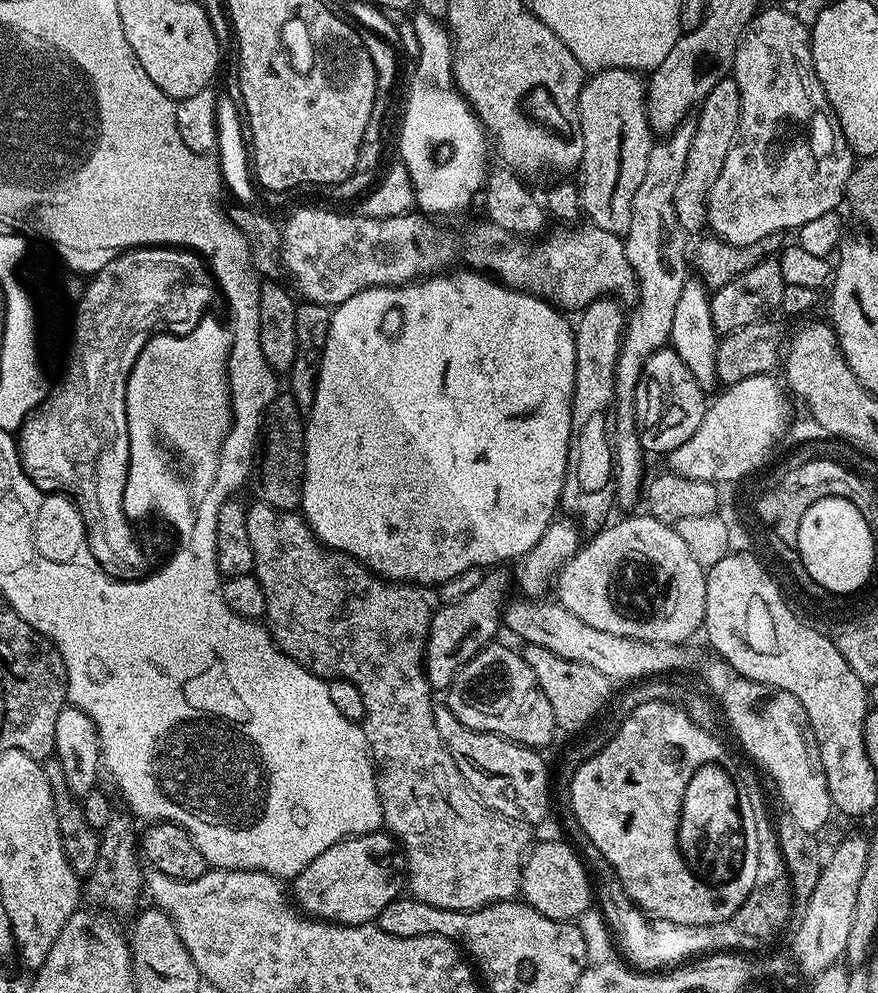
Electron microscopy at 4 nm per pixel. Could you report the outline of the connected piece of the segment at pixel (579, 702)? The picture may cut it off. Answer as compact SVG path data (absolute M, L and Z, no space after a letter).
M524 644L522 655L526 666L534 670L534 678L538 678L538 686L542 686L542 694L546 694L546 702L550 702L550 710L554 710L556 727L561 733L583 733L596 717L603 713L613 695L614 684L608 677L598 674L594 666L558 658L558 654L550 654L550 650L533 644Z

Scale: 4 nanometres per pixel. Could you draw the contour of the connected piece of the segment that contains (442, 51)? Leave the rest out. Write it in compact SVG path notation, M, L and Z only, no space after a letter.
M417 11L415 15L410 23L414 26L418 55L415 57L416 69L412 72L413 92L409 94L408 105L404 108L404 128L412 132L416 124L425 124L436 131L438 143L452 147L444 168L440 164L432 164L428 168L428 176L415 177L416 204L428 214L456 212L459 208L470 207L472 199L475 196L477 199L478 193L485 187L490 171L490 137L467 100L456 91L456 79L452 77L452 38L447 27L422 11Z

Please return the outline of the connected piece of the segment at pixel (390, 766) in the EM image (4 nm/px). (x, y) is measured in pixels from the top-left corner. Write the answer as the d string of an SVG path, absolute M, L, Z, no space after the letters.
M261 500L249 503L247 509L246 534L250 534L250 547L254 550L254 575L266 594L266 610L263 619L276 645L287 656L297 660L302 667L316 676L354 682L354 686L358 686L358 694L362 694L362 702L366 702L366 714L362 727L368 739L368 751L372 754L372 763L376 765L376 789L380 795L380 805L384 815L383 827L396 837L403 851L406 861L406 888L412 899L442 910L458 910L459 912L473 912L503 900L517 899L521 895L520 871L523 870L525 859L530 851L529 829L519 820L508 820L481 802L475 790L466 782L466 778L462 778L458 766L454 766L454 758L450 758L438 734L438 726L434 722L434 699L432 700L434 690L428 685L428 679L424 673L424 648L428 644L428 631L432 625L433 605L428 605L427 598L420 593L423 591L415 583L386 580L375 572L371 572L355 556L347 556L345 552L336 552L333 548L321 544L320 539L312 533L312 527L303 515L278 510Z

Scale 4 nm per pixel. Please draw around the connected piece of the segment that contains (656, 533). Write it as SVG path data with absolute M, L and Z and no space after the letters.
M636 514L625 515L628 516L625 520L601 527L589 544L587 541L565 560L564 567L554 577L555 599L570 614L578 614L586 626L595 626L597 630L610 630L610 634L622 634L622 638L638 638L642 642L683 645L684 640L704 627L706 569L690 554L673 525L658 522L647 514L632 515Z

